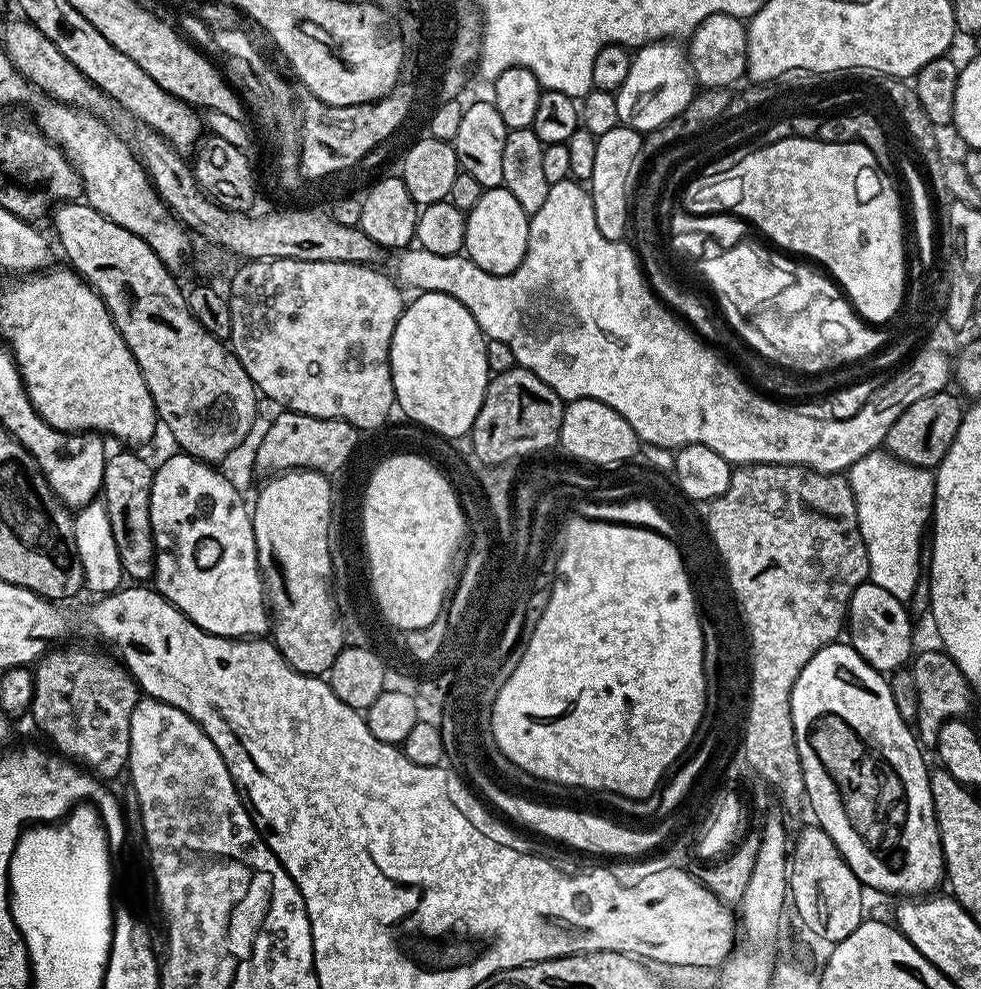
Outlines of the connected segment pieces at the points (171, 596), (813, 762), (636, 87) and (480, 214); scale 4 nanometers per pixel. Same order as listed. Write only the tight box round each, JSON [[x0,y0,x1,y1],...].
[[150,451,270,638],[788,642,945,898],[616,42,694,134],[464,188,529,276]]

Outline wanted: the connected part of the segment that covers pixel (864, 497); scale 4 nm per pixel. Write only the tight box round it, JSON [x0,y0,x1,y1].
[846,450,936,602]

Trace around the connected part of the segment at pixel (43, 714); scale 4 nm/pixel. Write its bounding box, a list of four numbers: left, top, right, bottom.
[30,646,142,778]

